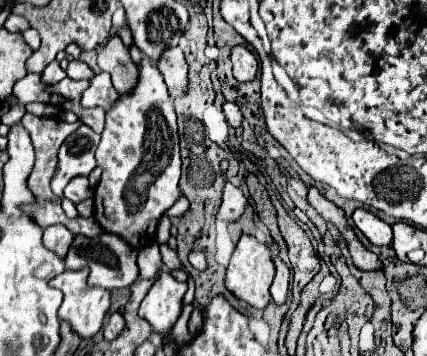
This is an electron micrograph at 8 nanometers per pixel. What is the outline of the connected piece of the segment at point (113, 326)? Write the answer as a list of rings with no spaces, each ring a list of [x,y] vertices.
[[[113,313],[111,317],[109,317],[109,321],[107,321],[107,325],[103,327],[103,335],[105,335],[105,339],[115,339],[121,331],[123,331],[123,327],[125,327],[125,319],[123,319],[123,315],[121,313]]]

